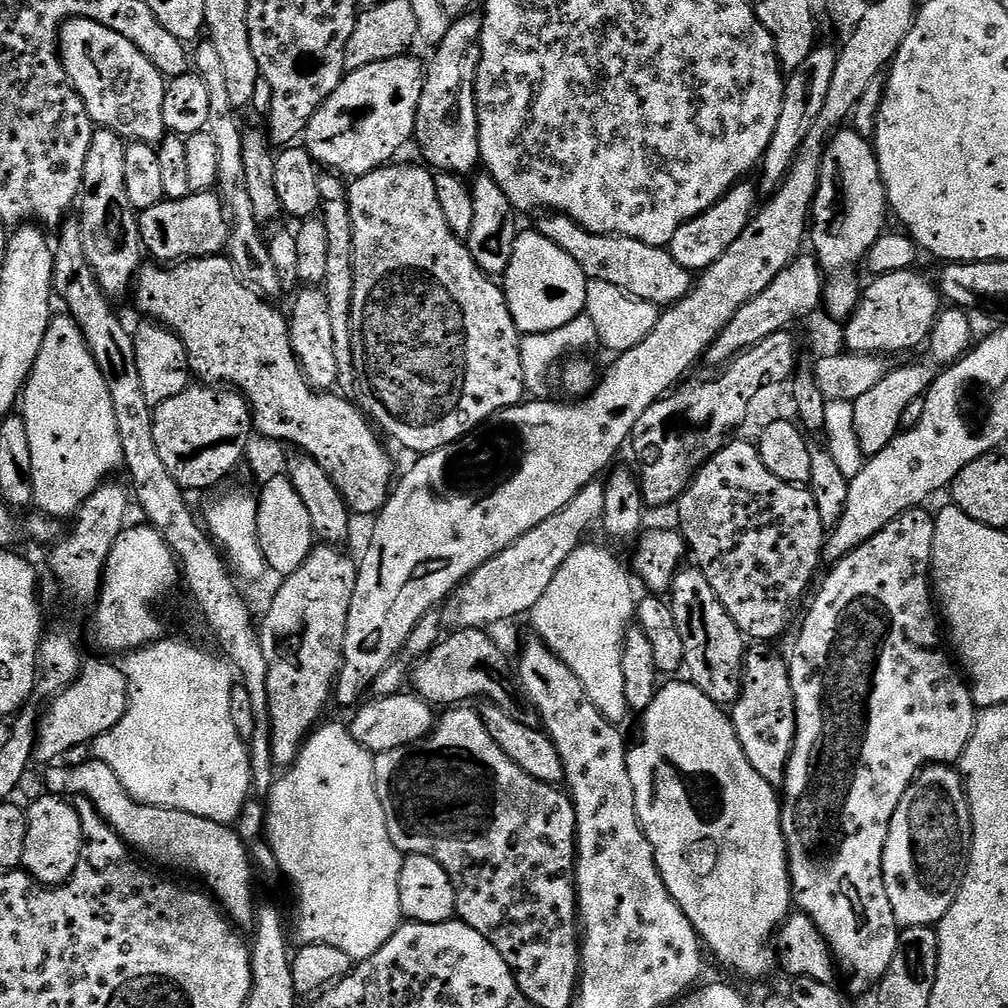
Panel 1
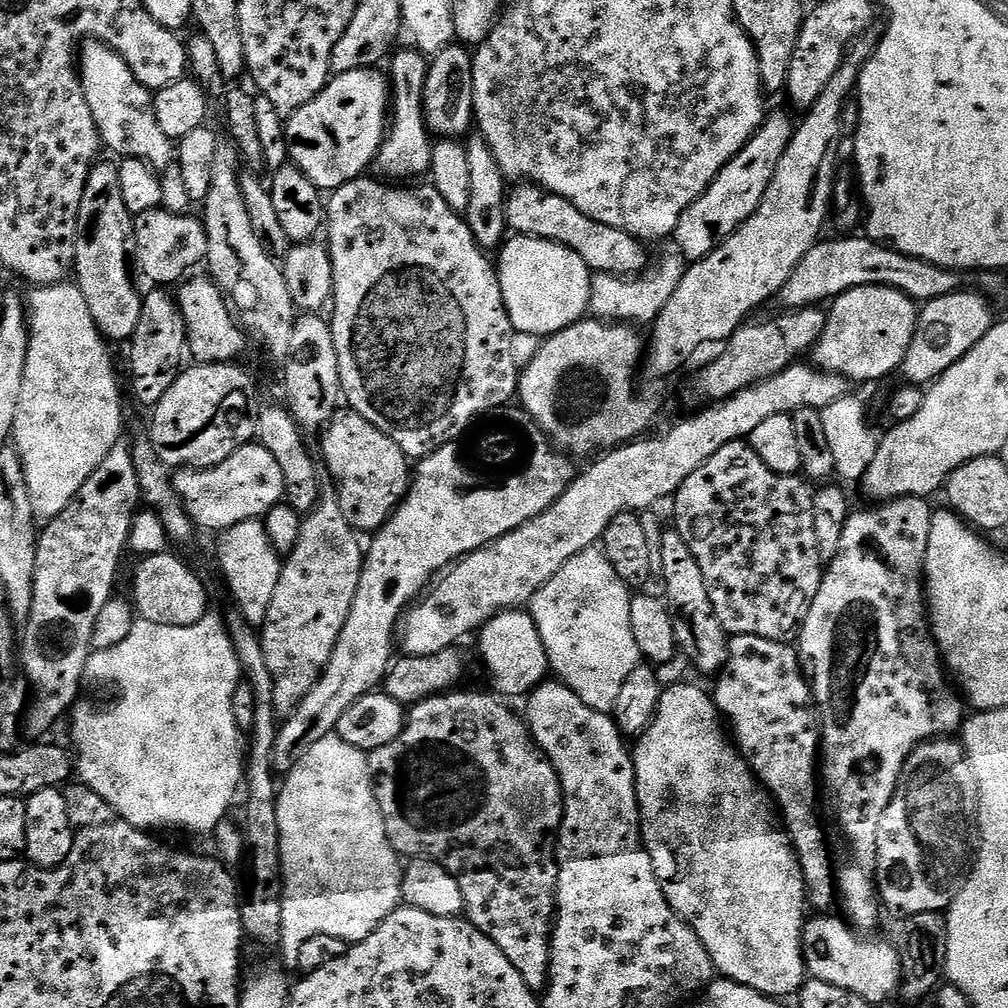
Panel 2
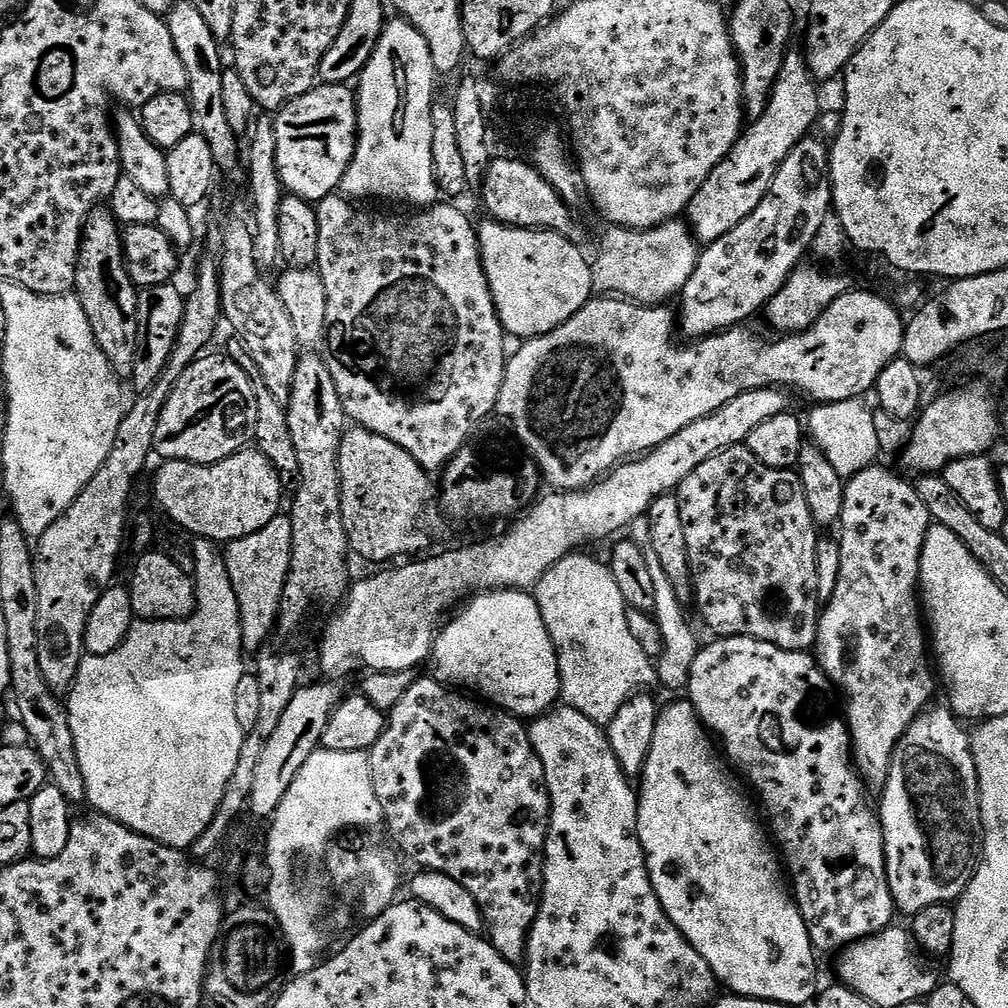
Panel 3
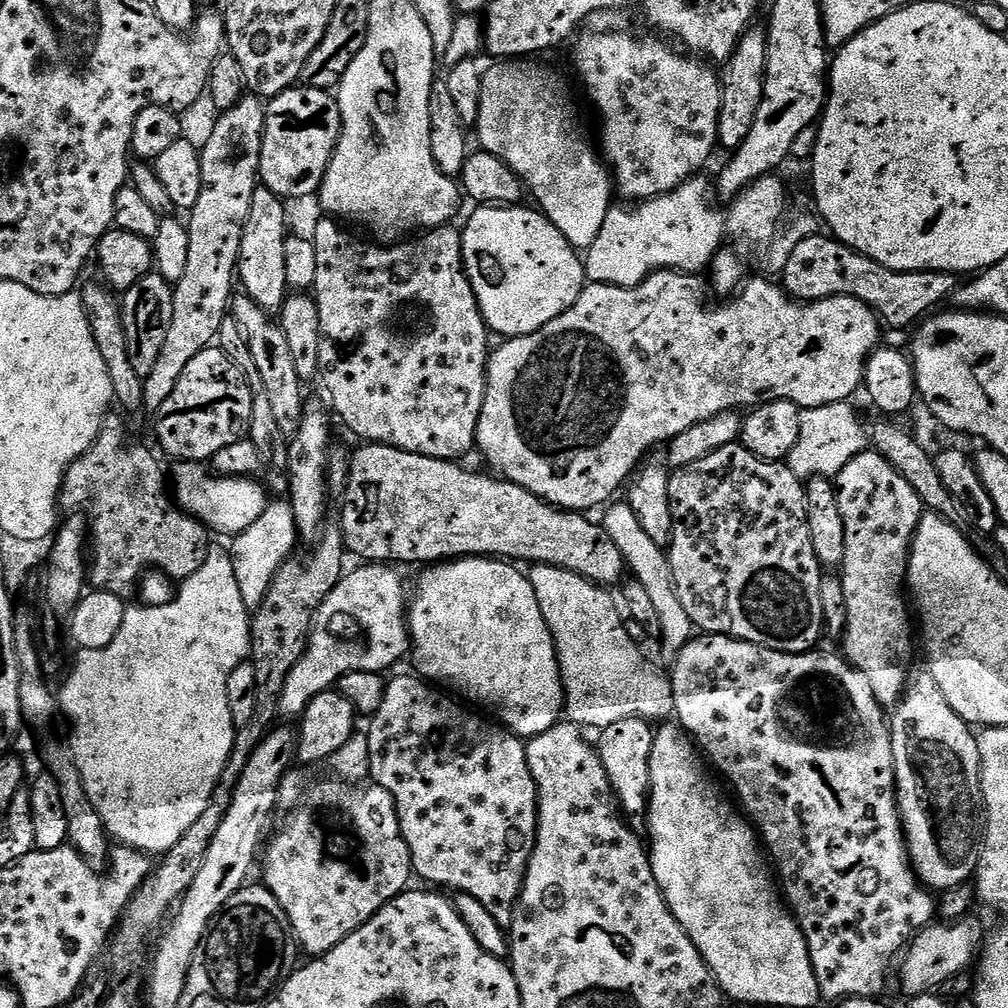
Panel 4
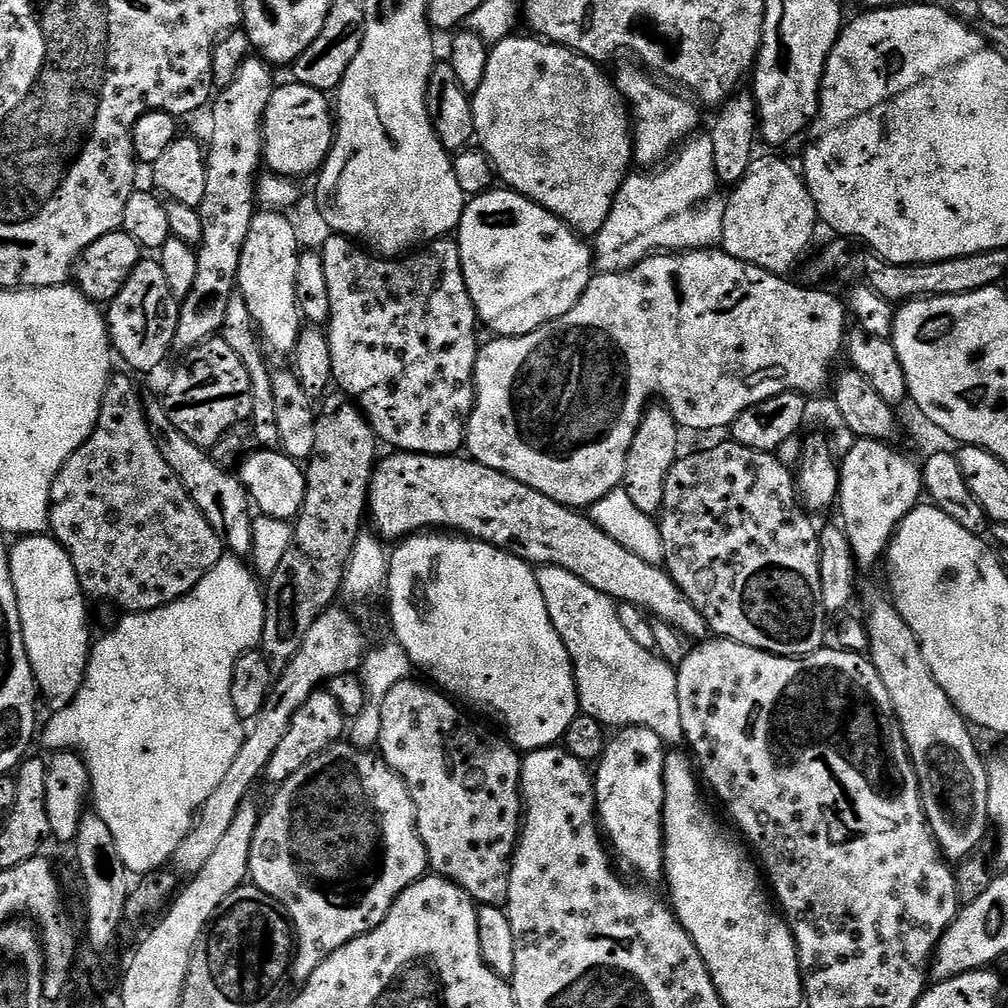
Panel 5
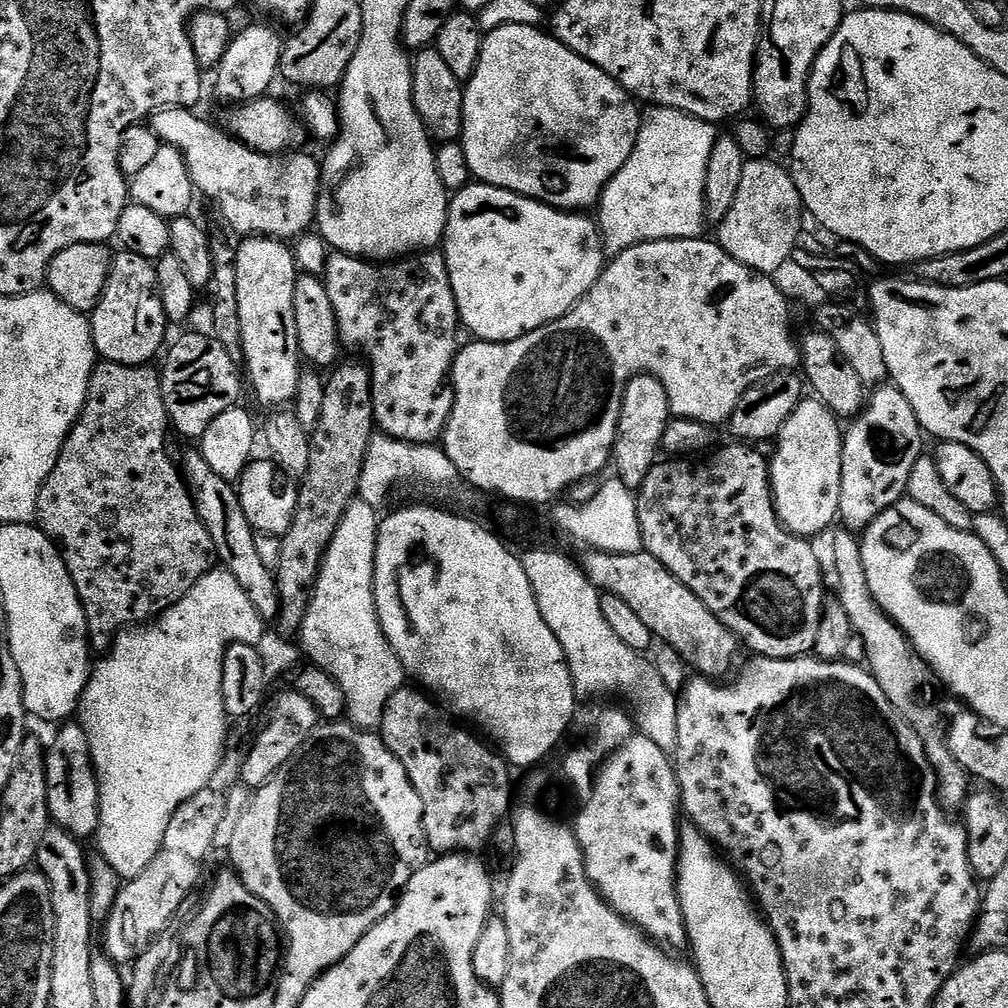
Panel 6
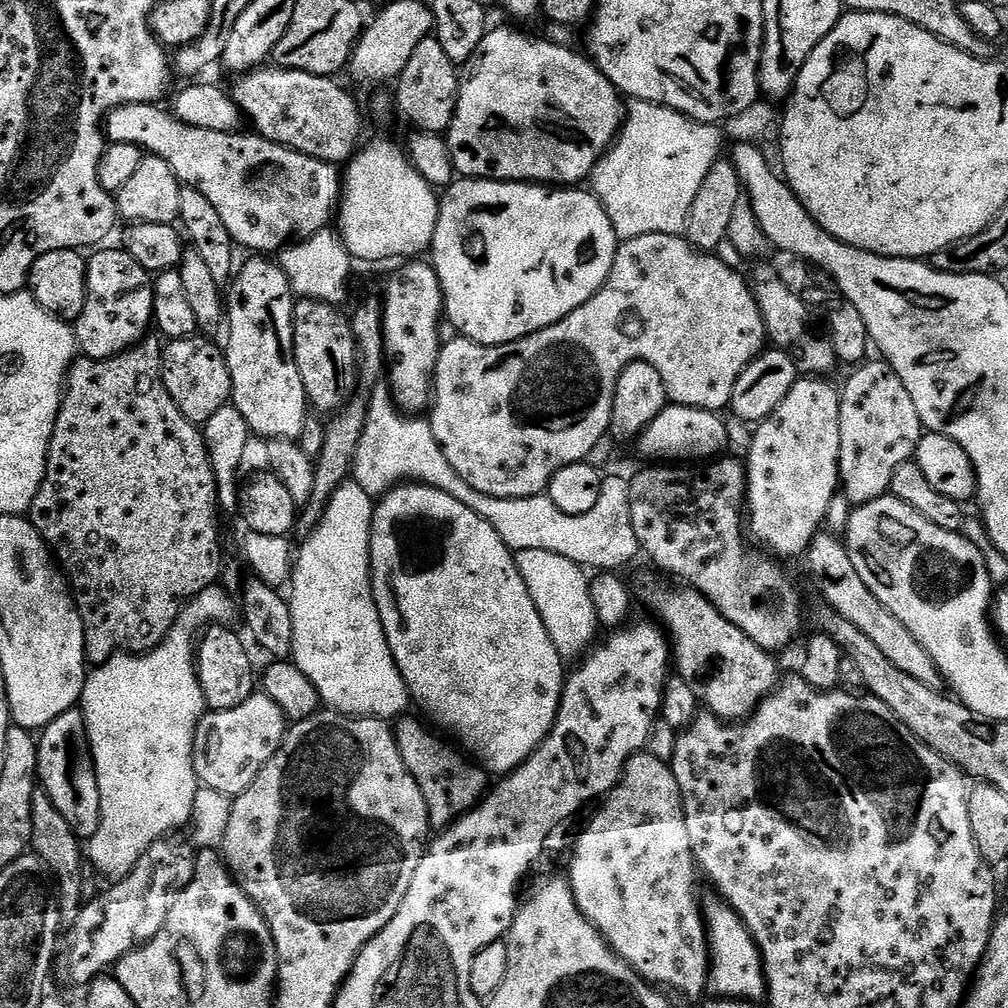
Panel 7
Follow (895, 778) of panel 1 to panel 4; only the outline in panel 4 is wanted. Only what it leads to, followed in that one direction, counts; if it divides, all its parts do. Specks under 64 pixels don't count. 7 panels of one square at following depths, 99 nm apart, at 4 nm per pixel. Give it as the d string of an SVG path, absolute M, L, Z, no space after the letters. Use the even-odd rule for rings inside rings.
M875 450L856 456L835 477L834 483L842 510L842 522L846 526L846 558L842 565L842 579L846 590L848 626L842 637L842 652L848 663L866 674L878 702L885 706L896 706L905 695L910 680L909 673L904 673L904 663L912 652L912 624L914 628L913 617L912 620L908 617L910 604L904 587L908 579L912 542L916 539L920 517L925 515L926 509L918 494L914 494L914 486L910 486L910 482L898 474L895 466Z

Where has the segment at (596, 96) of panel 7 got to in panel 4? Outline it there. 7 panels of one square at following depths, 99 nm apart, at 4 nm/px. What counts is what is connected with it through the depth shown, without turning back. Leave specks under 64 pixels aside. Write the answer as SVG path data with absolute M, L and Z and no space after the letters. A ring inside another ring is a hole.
M517 58L515 60L506 60L503 62L493 63L493 68L491 69L489 67L487 71L485 71L484 81L482 82L482 102L478 106L478 118L476 119L474 125L474 131L476 131L477 138L480 139L479 147L483 149L483 151L489 152L489 154L491 154L492 156L497 156L502 162L506 162L506 166L510 166L510 170L514 170L514 174L518 174L518 178L520 179L520 181L522 181L522 183L524 183L524 187L527 190L527 193L537 200L537 202L535 201L535 203L538 205L539 211L543 212L544 215L548 217L548 221L550 221L550 223L553 224L553 226L558 229L562 233L562 235L564 235L564 237L566 238L566 242L572 245L572 247L577 250L586 250L590 246L594 246L594 238L598 238L598 230L602 230L602 222L606 222L606 214L614 206L614 199L612 200L612 196L614 197L614 177L603 155L601 155L601 153L598 151L597 145L596 148L594 145L592 145L592 140L590 137L588 137L587 130L584 129L582 125L580 125L580 116L578 113L576 113L576 104L574 101L572 101L572 96L570 93L568 93L567 86L564 85L563 82L560 81L559 78L556 76L539 76L539 66L532 63L536 62L533 62L531 59L528 58Z

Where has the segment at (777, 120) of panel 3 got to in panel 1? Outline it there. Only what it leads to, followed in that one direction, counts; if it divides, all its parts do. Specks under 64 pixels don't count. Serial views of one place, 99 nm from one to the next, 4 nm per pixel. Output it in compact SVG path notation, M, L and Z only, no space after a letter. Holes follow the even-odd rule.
M748 183L735 184L710 210L698 214L698 218L694 218L690 222L678 226L678 231L667 247L674 262L678 262L678 266L682 266L687 272L699 274L714 262L718 262L718 258L722 258L722 254L726 254L726 250L730 250L730 246L734 246L734 242L738 242L742 230L746 230L746 226L751 222L758 208L758 203L756 204L757 185Z

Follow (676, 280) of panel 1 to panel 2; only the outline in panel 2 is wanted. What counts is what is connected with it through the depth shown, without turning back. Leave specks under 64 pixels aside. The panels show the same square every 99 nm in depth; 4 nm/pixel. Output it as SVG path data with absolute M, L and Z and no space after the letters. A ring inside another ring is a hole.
M520 182L506 196L506 218L508 227L515 235L533 236L539 240L552 240L556 244L566 246L586 262L589 270L596 274L636 278L649 267L648 252L641 241L635 240L622 230L614 230L614 226L602 226L602 222L594 222L574 202L566 202L558 194L550 194L536 184Z

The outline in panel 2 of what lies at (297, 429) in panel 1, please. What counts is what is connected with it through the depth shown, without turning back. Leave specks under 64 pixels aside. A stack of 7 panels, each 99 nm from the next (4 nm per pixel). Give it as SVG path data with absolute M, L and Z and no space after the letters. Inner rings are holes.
M211 278L203 279L193 284L181 283L178 288L180 313L184 315L184 328L188 332L186 348L196 364L227 364L243 354L246 333L234 319L233 309L220 287ZM351 410L337 411L328 427L323 429L320 438L321 453L319 452L319 455L322 457L326 472L328 467L328 472L336 483L334 491L340 499L342 514L346 514L346 518L352 523L357 533L379 532L408 493L409 457L405 456L398 442L394 442L394 438L382 434L382 430L366 422L362 414Z

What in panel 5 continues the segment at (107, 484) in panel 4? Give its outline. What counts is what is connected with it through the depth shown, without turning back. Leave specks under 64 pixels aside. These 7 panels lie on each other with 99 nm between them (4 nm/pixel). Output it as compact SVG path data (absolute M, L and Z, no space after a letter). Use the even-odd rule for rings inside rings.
M113 375L108 381L98 422L90 438L58 470L50 490L48 526L53 540L66 550L78 574L80 589L93 601L117 604L125 613L165 608L182 598L226 554L224 543L214 534L210 522L188 497L182 482L166 466L152 441L142 405L142 396L132 385L133 377Z

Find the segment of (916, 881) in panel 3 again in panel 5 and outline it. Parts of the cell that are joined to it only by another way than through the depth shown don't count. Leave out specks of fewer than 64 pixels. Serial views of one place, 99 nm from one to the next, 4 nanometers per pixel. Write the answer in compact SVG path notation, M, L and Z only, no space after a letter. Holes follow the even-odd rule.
M868 592L864 596L864 608L868 611L867 655L872 661L874 670L878 670L878 678L886 686L908 747L908 758L912 761L916 777L920 783L920 798L932 837L945 860L961 862L981 847L980 844L990 832L988 814L988 764L980 757L976 744L972 741L973 729L969 721L960 715L960 711L952 705L950 698L938 686L934 674L930 674L930 666L926 666L926 658L922 658L922 650L914 638L914 630L906 626L906 622L898 614L891 599L875 596Z

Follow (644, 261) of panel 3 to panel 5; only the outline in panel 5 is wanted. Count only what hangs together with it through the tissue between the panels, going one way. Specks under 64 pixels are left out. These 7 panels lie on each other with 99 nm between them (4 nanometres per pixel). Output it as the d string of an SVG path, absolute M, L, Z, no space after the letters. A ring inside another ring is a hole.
M693 135L684 141L679 151L671 157L672 168L661 167L656 170L661 172L653 176L632 174L624 181L602 230L594 237L594 268L597 273L629 272L635 264L661 250L712 250L721 243L726 196L724 192L716 192L718 181L714 170L714 142L711 135L700 135Z

